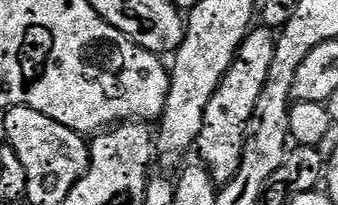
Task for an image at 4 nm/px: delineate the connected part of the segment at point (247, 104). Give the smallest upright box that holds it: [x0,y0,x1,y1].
[197,27,276,187]

